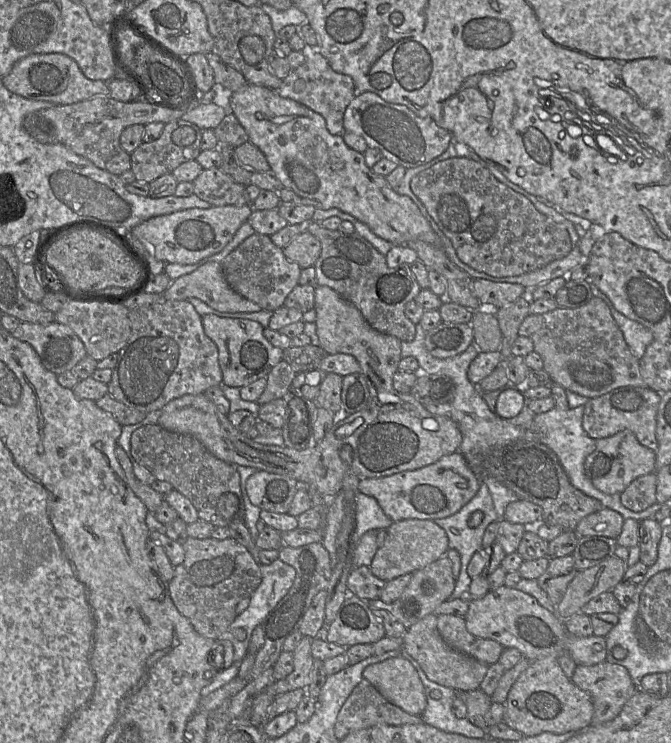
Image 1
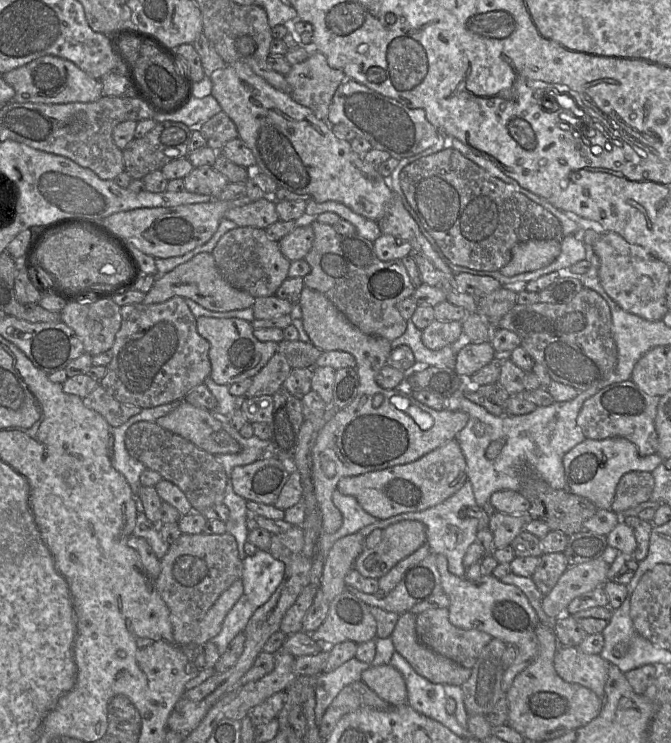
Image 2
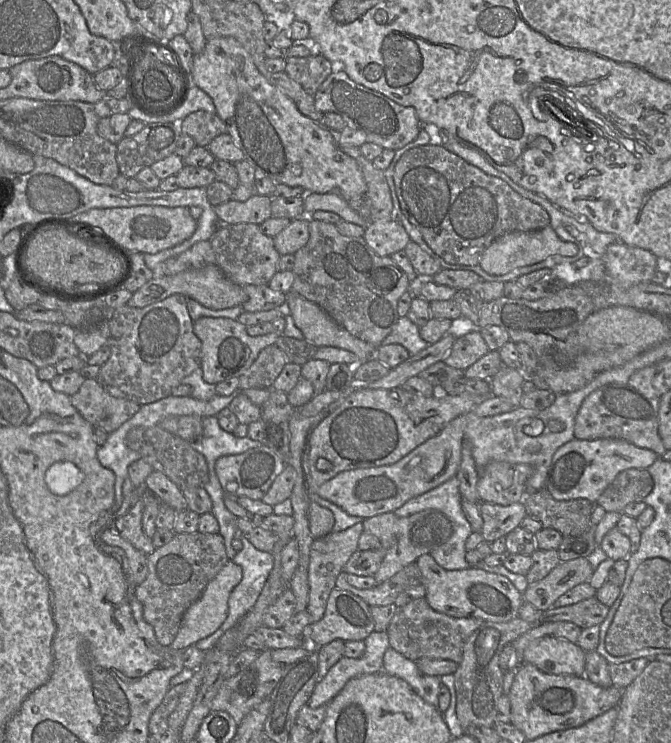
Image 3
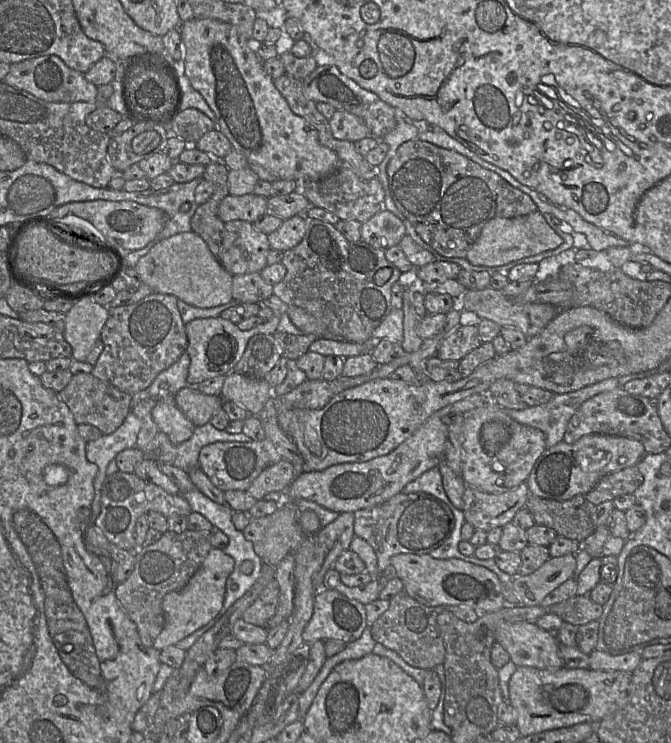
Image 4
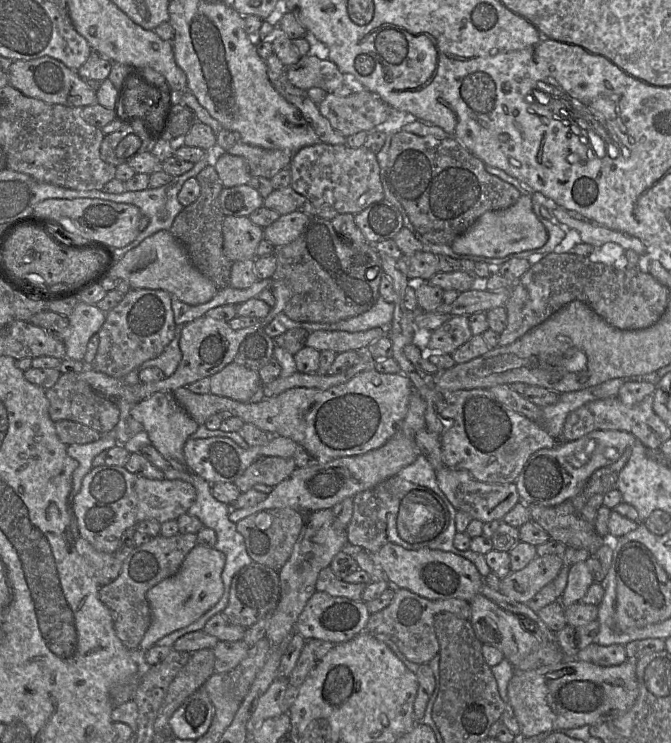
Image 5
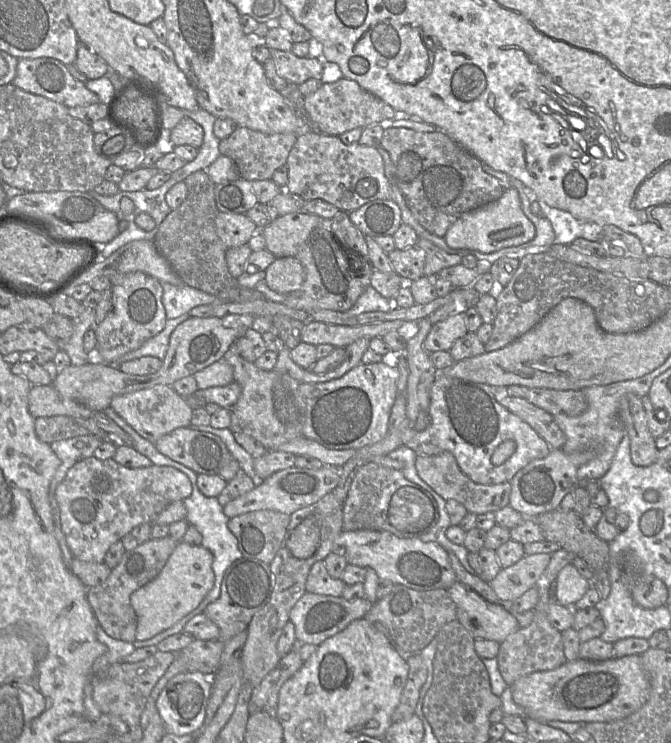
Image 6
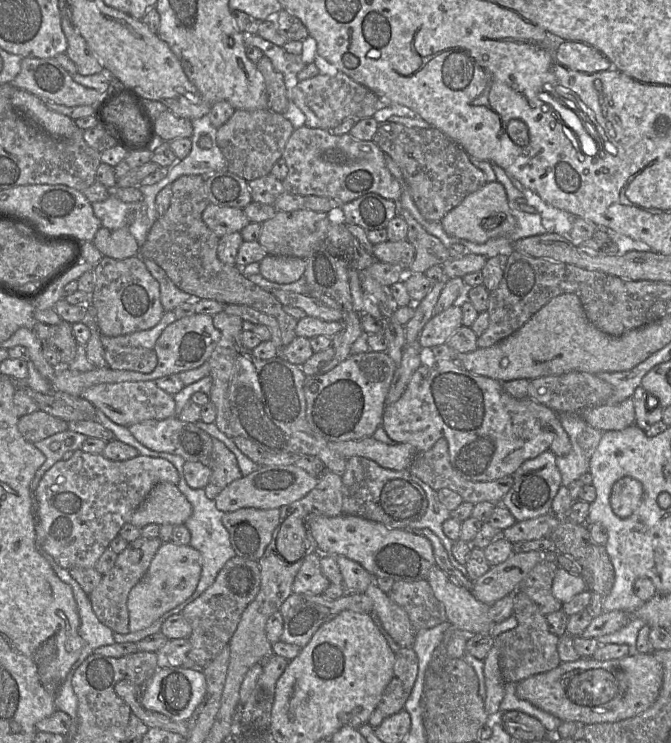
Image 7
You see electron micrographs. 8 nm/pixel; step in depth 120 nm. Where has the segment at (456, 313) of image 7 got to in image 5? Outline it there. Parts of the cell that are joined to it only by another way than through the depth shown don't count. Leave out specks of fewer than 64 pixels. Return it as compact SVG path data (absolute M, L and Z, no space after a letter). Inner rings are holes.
M465 315L452 316L439 328L432 331L428 348L432 354L452 354L472 337L469 318Z

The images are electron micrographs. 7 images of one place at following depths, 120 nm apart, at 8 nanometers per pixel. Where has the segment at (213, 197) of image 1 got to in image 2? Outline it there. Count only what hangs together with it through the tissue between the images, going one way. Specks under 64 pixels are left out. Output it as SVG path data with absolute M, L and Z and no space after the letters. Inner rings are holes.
M197 167L183 178L185 191L209 195L218 199L219 194L229 183L227 178L213 167Z

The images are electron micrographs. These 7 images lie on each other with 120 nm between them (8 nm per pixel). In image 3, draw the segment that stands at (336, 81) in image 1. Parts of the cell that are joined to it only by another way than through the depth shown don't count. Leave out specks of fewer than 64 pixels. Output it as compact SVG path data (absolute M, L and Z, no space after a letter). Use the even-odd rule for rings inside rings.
M322 54L286 58L285 73L314 96L332 73L332 64Z

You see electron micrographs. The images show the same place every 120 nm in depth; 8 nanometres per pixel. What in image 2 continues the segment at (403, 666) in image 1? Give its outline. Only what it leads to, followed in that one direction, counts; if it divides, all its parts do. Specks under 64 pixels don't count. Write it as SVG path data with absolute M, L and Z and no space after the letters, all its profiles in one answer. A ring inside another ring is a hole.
M390 664L371 667L363 671L361 681L392 706L408 703L404 678Z

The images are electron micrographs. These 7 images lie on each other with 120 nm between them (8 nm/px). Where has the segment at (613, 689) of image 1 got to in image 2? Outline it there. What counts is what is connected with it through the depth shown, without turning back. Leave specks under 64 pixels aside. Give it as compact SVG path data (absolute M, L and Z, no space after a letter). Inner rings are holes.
M559 646L554 657L554 668L562 679L589 688L602 700L609 666L600 655L586 654L575 646Z

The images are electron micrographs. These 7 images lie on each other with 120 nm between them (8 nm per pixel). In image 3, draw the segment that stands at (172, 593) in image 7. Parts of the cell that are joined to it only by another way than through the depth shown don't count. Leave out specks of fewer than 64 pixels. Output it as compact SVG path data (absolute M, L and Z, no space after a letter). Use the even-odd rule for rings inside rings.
M229 560L208 583L199 599L186 610L180 629L170 647L176 650L185 649L216 632L227 617L229 596L241 579L242 568Z

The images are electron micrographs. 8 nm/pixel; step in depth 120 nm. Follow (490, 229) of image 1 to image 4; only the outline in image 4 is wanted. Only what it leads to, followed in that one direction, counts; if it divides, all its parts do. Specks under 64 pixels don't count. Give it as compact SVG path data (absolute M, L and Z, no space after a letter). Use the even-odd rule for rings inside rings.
M419 139L402 143L387 166L390 196L410 222L418 236L439 255L450 258L465 258L479 237L483 227L493 218L514 218L538 210L533 200L511 186L496 173L476 164L469 158Z

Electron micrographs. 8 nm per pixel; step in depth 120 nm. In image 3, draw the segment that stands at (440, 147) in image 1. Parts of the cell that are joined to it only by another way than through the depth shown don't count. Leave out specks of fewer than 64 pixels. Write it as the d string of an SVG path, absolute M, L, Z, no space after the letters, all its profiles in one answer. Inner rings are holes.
M344 71L332 72L313 97L318 111L323 114L339 114L346 126L364 132L367 142L383 149L396 151L413 142L421 130L421 122L413 107L402 106L387 96L354 82Z

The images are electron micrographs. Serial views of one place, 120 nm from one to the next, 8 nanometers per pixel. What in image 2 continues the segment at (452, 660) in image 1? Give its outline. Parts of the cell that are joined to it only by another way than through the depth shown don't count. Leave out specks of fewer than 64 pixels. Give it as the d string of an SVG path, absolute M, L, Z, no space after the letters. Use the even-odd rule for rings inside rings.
M406 612L400 615L391 639L395 651L401 654L414 670L427 680L438 684L461 686L471 669L446 658L422 644L416 634L416 615Z

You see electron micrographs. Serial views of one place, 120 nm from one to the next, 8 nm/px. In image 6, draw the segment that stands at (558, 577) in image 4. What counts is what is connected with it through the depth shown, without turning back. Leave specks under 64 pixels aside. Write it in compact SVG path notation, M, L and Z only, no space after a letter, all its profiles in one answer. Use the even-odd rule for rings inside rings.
M549 553L525 555L514 565L502 568L489 584L501 602L511 602L536 585L550 560Z

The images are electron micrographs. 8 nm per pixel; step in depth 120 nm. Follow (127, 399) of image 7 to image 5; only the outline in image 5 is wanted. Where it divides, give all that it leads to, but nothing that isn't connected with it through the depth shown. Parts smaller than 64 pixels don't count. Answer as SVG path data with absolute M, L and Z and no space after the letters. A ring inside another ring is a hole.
M156 392L136 403L130 410L130 415L143 425L152 445L170 465L181 471L188 470L186 466L183 447L190 436L196 432L199 425L179 405L173 396L173 392Z

